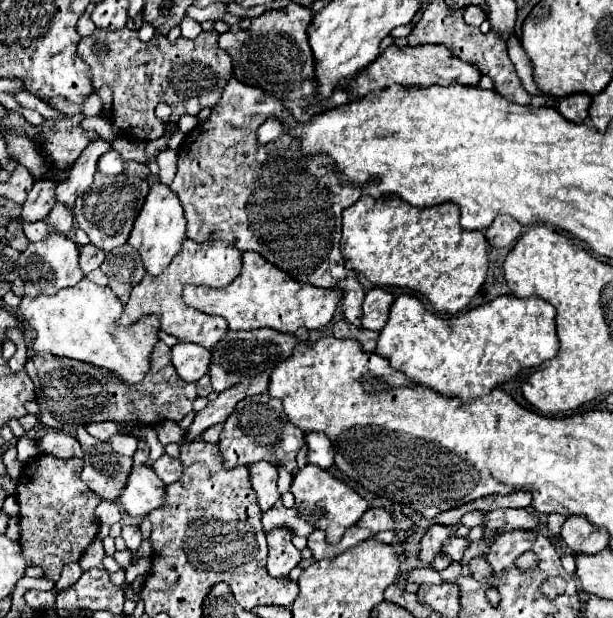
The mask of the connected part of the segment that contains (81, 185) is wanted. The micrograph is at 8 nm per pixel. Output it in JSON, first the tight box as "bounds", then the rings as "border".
{"bounds":[56,139,110,207],"border":[[[94,139],[94,141],[88,143],[88,147],[82,151],[82,155],[76,159],[76,163],[70,167],[68,179],[58,185],[56,199],[60,203],[72,207],[74,201],[76,201],[76,197],[82,191],[86,191],[88,185],[92,185],[94,173],[96,173],[96,161],[108,149],[110,149],[110,143],[104,141],[104,139]]]}

